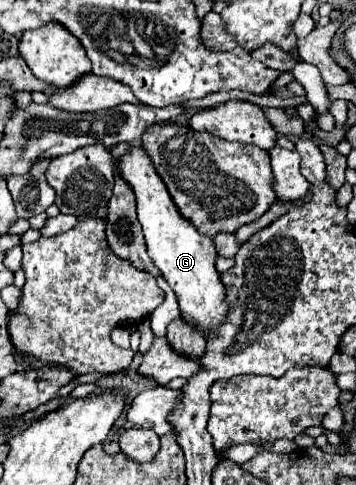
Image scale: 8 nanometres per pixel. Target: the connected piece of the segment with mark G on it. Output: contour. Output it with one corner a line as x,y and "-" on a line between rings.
132,147
130,151
126,151
126,155
122,155
118,161
118,171
120,177
126,183
130,183
136,195
138,221
146,237
148,255
162,271
168,285
174,289
182,317
188,323
202,327
204,333
210,333
210,329
218,327
218,323
222,323
222,319
226,317
224,287
214,267
216,247
212,239
198,235
198,231
194,231
194,225
186,223
182,215
178,215
178,209
174,207
174,201
170,199
166,185
162,183
148,153
142,147

